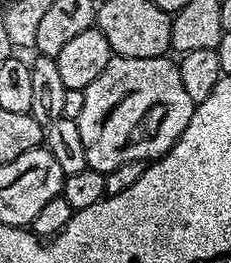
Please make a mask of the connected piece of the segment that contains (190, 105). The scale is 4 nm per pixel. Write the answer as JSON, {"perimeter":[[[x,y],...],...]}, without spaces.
{"perimeter":[[[114,55],[104,73],[84,91],[84,109],[80,109],[78,128],[84,144],[89,170],[108,172],[128,165],[128,161],[146,163],[162,158],[188,129],[196,104],[184,89],[179,64],[166,55],[160,57],[124,57]]]}

